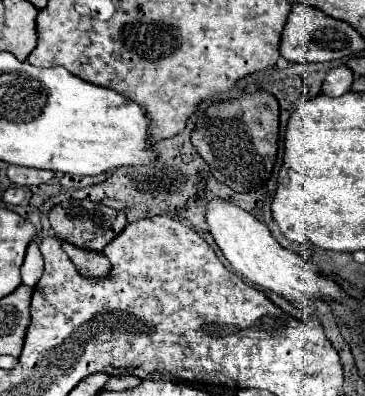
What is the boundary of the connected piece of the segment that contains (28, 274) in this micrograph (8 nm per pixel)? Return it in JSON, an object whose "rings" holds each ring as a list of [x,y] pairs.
{"rings":[[[33,241],[27,249],[27,255],[25,255],[25,263],[21,267],[21,277],[23,277],[23,285],[27,287],[33,287],[39,279],[41,279],[41,273],[43,273],[43,255],[39,251],[39,245]]]}

